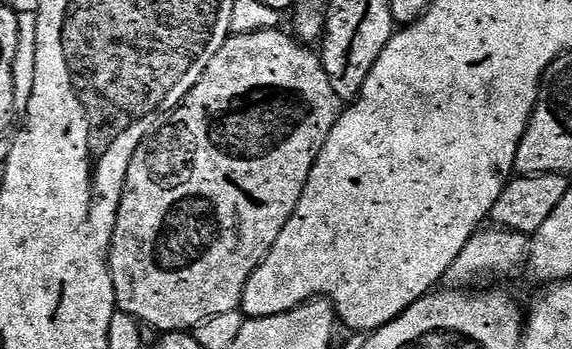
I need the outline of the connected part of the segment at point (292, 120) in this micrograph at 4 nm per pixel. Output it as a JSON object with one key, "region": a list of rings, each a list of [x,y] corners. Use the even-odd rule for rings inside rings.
{"region":[[[284,29],[245,35],[229,34],[222,49],[218,49],[210,65],[206,65],[206,73],[202,73],[198,85],[190,89],[188,96],[167,116],[166,121],[161,122],[147,139],[142,140],[130,161],[116,214],[112,244],[108,246],[108,268],[112,274],[117,308],[137,319],[145,328],[157,327],[157,332],[160,333],[192,331],[210,317],[241,310],[240,302],[246,281],[250,281],[250,277],[256,274],[258,265],[264,264],[265,257],[274,249],[274,241],[278,241],[278,233],[286,229],[286,221],[290,221],[294,209],[298,209],[302,189],[306,189],[306,181],[316,164],[318,153],[322,153],[322,145],[326,145],[330,129],[334,129],[334,125],[340,120],[342,100],[334,93],[319,54],[299,38],[289,35]]]}

